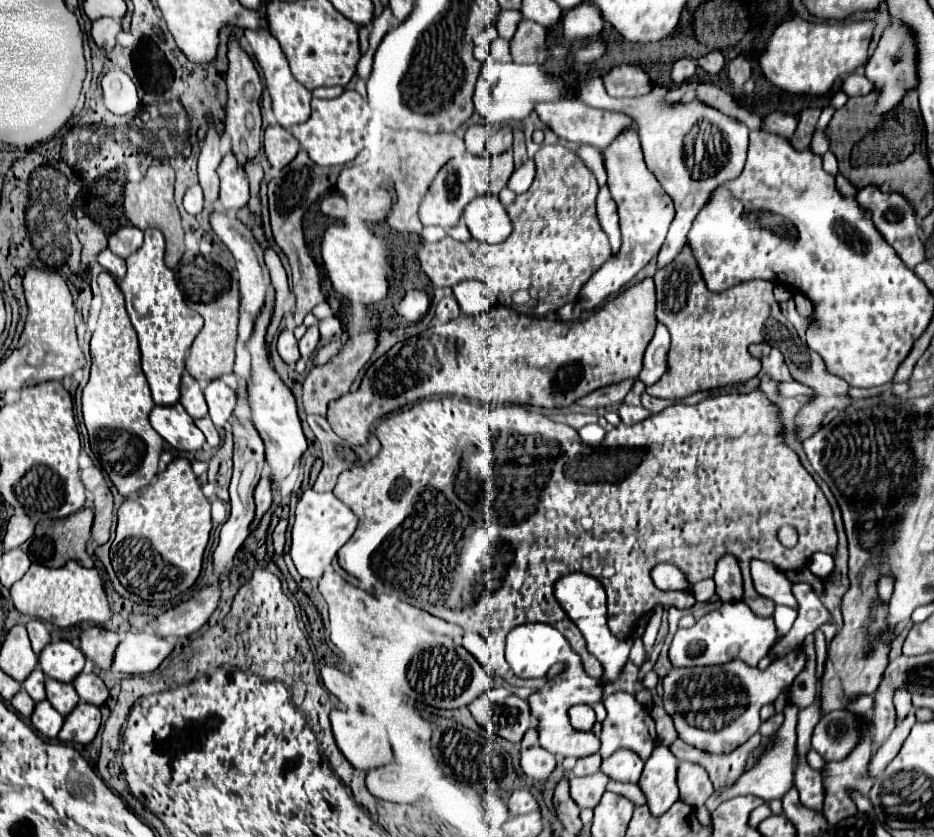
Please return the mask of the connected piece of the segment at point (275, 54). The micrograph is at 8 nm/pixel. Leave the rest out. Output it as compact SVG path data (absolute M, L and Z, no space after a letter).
M244 33L244 35L256 55L256 61L258 61L262 73L264 73L266 87L272 95L272 109L274 109L278 123L286 129L296 123L304 123L304 119L308 119L308 115L310 115L312 93L292 77L290 67L288 67L288 59L286 59L280 43L276 43L276 37L272 37L270 33Z

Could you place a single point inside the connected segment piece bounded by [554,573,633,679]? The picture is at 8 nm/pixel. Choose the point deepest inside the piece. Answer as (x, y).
(583, 598)

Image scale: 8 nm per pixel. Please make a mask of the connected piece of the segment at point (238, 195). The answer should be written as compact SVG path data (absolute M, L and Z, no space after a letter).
M232 151L224 157L218 167L220 175L220 205L224 209L242 209L250 201L250 183L244 167L236 163Z

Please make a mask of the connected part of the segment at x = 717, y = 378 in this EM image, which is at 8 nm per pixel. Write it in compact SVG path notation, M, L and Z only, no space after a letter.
M684 247L670 265L656 271L654 283L656 319L664 323L672 335L668 369L658 383L652 385L654 397L676 401L698 391L744 383L758 375L760 361L748 353L748 345L764 341L764 321L778 309L778 303L792 297L788 287L774 285L772 281L744 281L722 293L712 293L698 275L698 265L688 247Z

